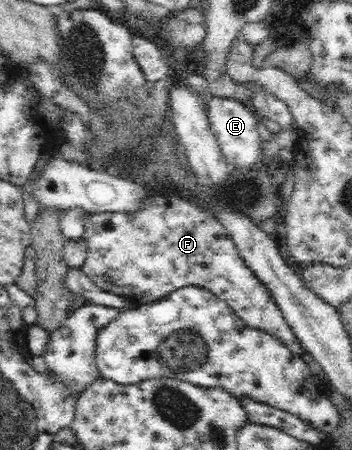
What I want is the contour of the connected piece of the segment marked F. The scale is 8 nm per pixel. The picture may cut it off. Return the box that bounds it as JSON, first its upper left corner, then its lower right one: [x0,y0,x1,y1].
[81,192,304,356]

